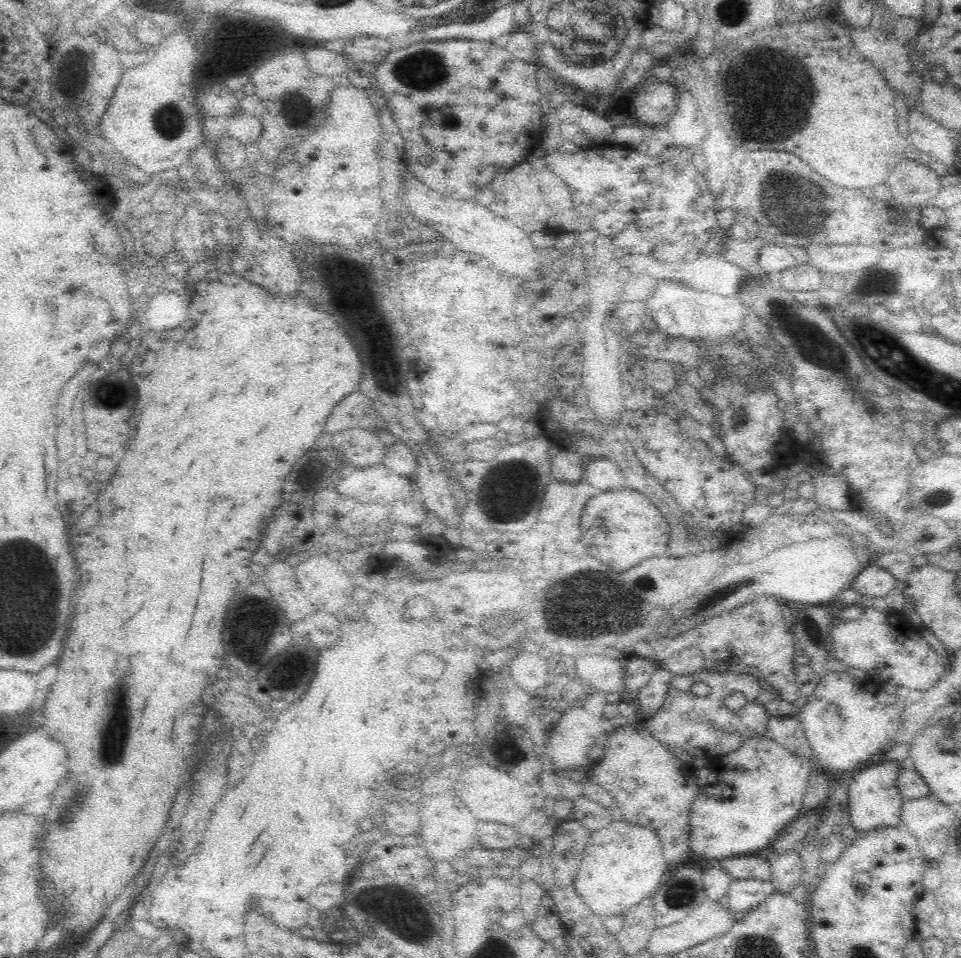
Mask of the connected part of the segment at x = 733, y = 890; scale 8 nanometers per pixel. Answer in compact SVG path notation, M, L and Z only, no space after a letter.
M736 879L730 883L726 894L718 900L718 903L728 913L741 917L764 902L772 893L774 887L768 880Z

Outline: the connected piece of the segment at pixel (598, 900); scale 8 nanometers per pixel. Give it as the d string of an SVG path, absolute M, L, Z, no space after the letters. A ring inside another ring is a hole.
M612 820L604 828L591 833L579 866L565 875L566 881L574 884L576 893L580 894L586 907L612 924L612 919L621 920L627 910L652 896L672 868L662 856L662 846L655 832ZM572 874L574 878L570 878Z

